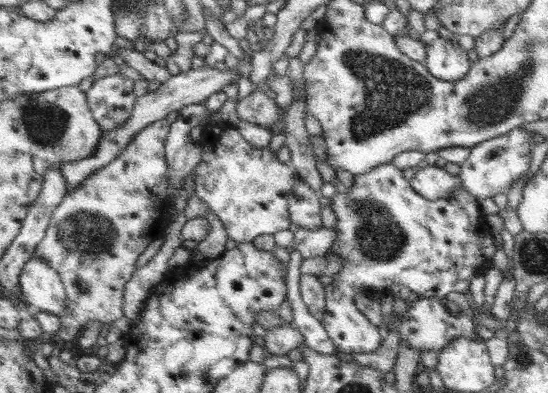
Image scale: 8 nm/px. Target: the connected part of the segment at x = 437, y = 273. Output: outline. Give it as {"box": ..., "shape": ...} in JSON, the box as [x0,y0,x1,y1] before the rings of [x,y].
{"box":[323,163,497,353],"shape":[[[388,163],[376,167],[376,170],[369,171],[368,174],[361,175],[361,177],[355,177],[356,184],[348,193],[338,193],[332,199],[332,209],[336,213],[338,218],[337,230],[341,232],[335,247],[333,247],[332,252],[338,254],[339,258],[343,261],[342,270],[333,275],[334,283],[331,286],[326,286],[326,294],[328,297],[327,304],[327,315],[325,315],[325,321],[323,322],[325,328],[330,333],[330,336],[333,338],[334,344],[338,347],[339,352],[344,353],[373,353],[377,351],[385,341],[384,332],[380,330],[380,327],[375,325],[359,307],[357,307],[357,295],[359,293],[372,294],[378,291],[385,289],[392,289],[394,285],[406,285],[410,287],[413,291],[416,291],[417,294],[423,297],[440,297],[447,305],[449,305],[449,310],[453,313],[463,312],[463,309],[459,307],[459,304],[456,301],[448,300],[448,295],[453,292],[459,292],[462,294],[468,293],[471,289],[471,281],[475,274],[487,274],[493,267],[492,261],[495,259],[495,253],[497,253],[497,245],[495,245],[494,230],[491,228],[490,223],[486,217],[486,214],[483,214],[483,208],[477,203],[477,198],[473,196],[468,190],[462,189],[457,191],[451,199],[439,199],[437,201],[432,201],[427,199],[427,197],[422,197],[413,185],[411,180],[405,177],[405,173],[401,170],[400,167],[397,167],[395,163]]]}

